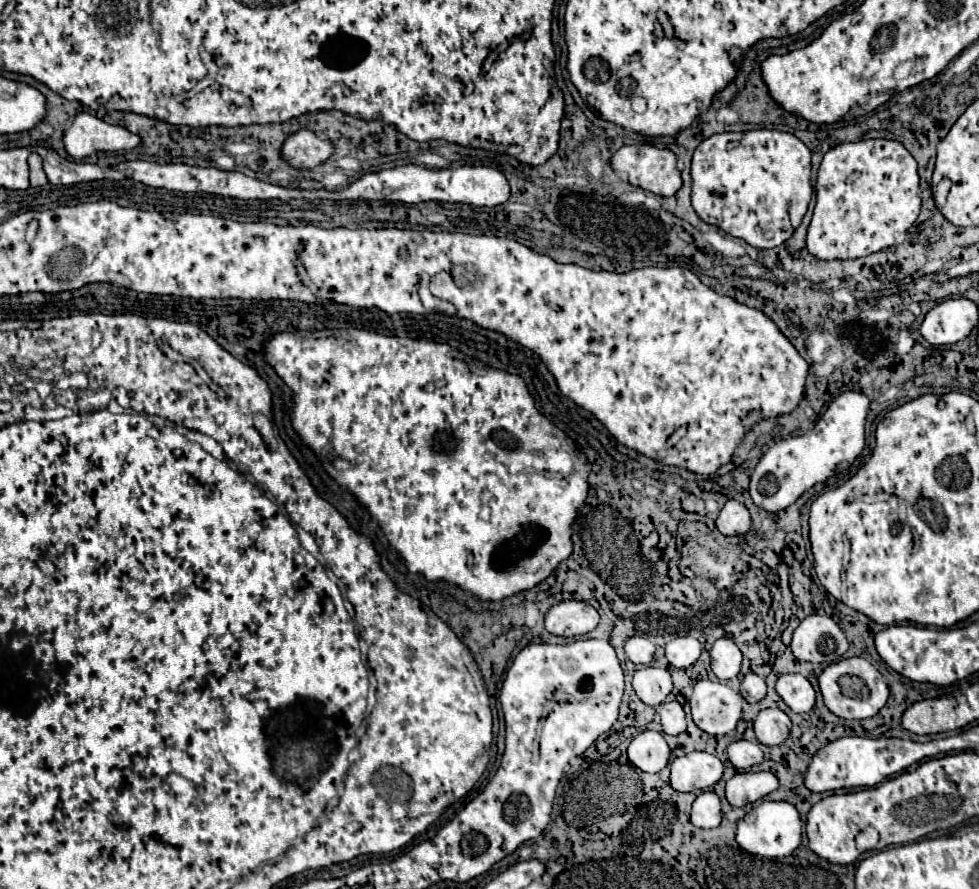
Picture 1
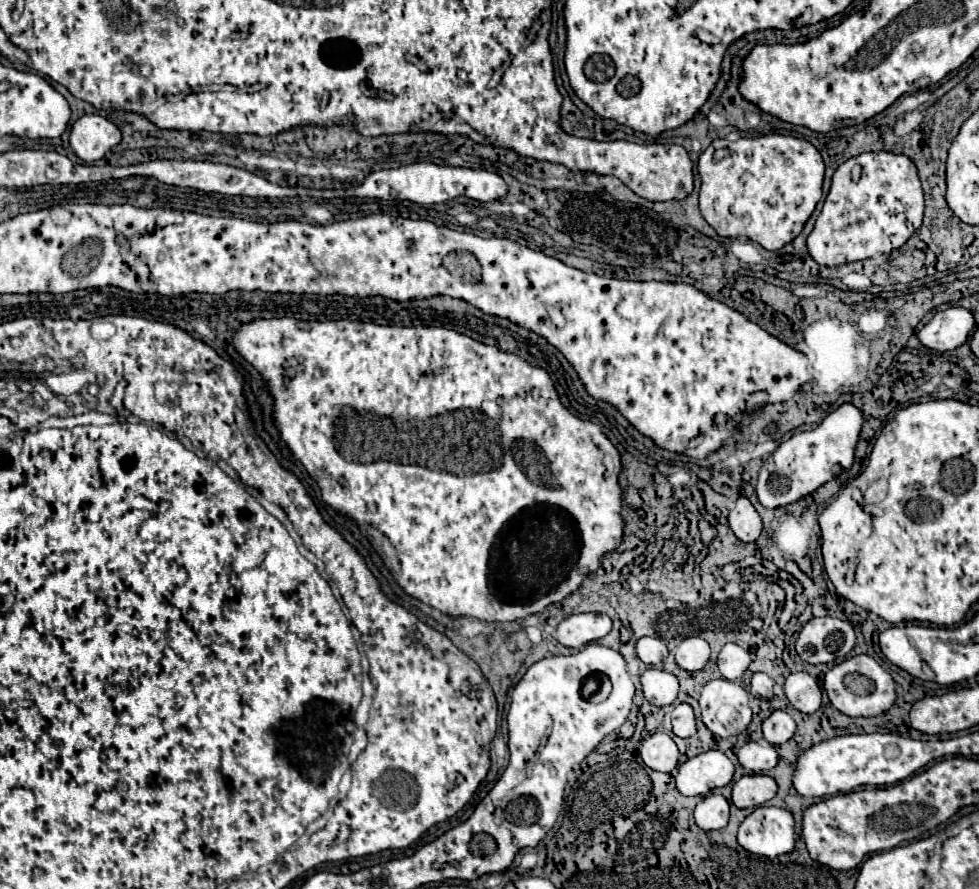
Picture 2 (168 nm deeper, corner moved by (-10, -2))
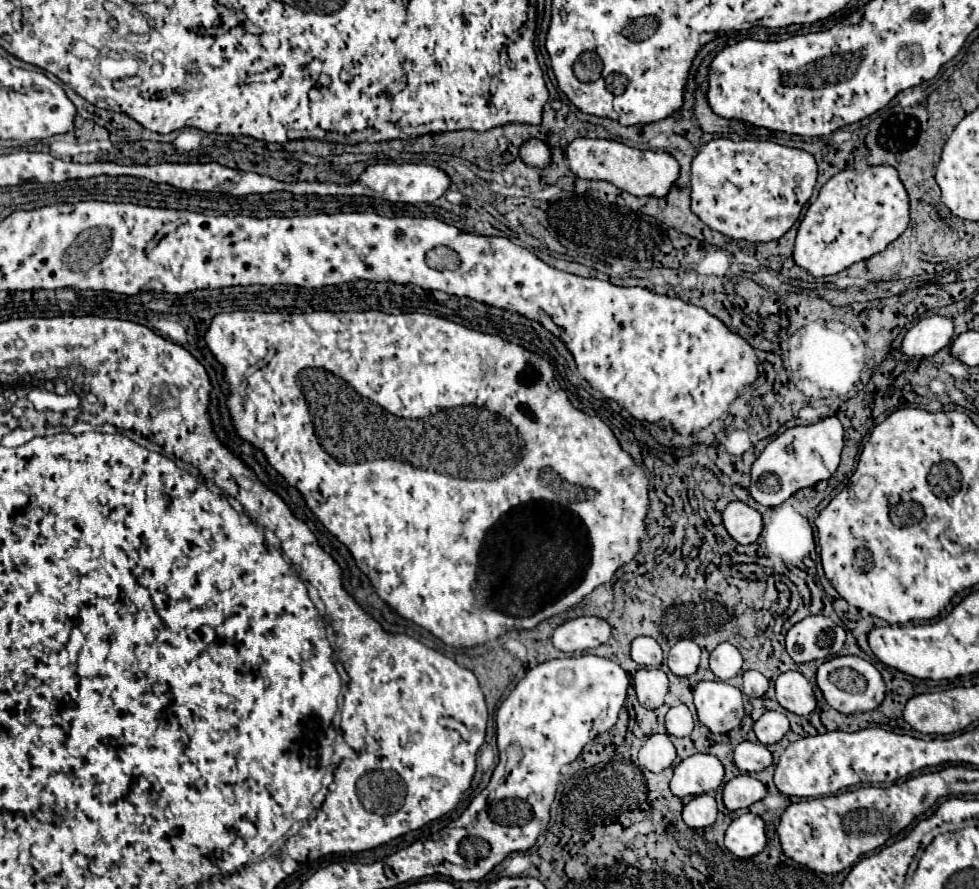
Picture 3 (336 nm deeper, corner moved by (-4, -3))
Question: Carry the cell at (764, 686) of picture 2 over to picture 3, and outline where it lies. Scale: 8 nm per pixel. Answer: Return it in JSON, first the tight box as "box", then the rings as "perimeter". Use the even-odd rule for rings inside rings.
{"box":[743,671,769,697],"perimeter":[[[745,671],[743,673],[743,693],[749,697],[763,697],[767,693],[769,681],[759,671]]]}

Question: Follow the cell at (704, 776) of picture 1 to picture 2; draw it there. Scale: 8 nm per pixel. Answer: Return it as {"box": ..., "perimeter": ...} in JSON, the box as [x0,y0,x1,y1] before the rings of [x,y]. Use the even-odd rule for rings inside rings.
{"box":[677,750,733,796],"perimeter":[[[719,750],[699,754],[679,766],[677,790],[683,796],[709,796],[711,790],[729,784],[733,762]]]}

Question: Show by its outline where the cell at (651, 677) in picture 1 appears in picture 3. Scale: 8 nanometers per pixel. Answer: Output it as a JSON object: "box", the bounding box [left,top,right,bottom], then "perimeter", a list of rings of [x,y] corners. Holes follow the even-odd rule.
{"box":[633,669,669,709],"perimeter":[[[641,669],[633,677],[633,687],[637,691],[639,703],[645,709],[657,709],[665,703],[669,681],[667,675],[659,669]]]}

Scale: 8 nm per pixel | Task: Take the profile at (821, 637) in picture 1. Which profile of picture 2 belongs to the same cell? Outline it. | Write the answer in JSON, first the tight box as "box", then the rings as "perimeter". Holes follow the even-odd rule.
{"box":[795,618,855,664],"perimeter":[[[839,618],[809,620],[795,642],[797,654],[809,664],[841,662],[855,646],[855,630],[849,622]]]}

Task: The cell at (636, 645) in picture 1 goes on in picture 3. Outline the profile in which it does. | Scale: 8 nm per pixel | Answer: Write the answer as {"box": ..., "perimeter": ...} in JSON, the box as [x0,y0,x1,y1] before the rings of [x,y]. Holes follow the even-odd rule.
{"box":[631,637,663,667],"perimeter":[[[637,637],[631,643],[631,659],[643,667],[657,667],[663,659],[663,651],[653,637]]]}

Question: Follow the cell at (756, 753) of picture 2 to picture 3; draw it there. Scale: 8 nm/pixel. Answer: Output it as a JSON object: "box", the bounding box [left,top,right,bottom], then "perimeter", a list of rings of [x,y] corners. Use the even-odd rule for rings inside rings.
{"box":[733,741,773,773],"perimeter":[[[743,741],[733,751],[733,761],[741,773],[757,773],[773,763],[771,753],[761,743]]]}

